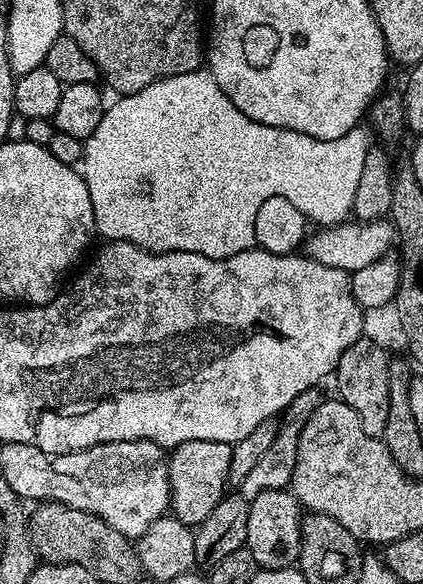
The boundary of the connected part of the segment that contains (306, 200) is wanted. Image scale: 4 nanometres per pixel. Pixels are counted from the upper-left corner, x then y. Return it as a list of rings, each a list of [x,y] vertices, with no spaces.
[[[207,70],[188,72],[187,74],[175,74],[162,80],[152,80],[141,91],[133,95],[121,96],[117,102],[112,102],[106,107],[100,122],[89,135],[83,146],[83,175],[88,182],[88,193],[91,195],[91,206],[95,213],[96,226],[94,231],[109,242],[126,241],[128,244],[137,245],[147,249],[149,252],[187,252],[203,254],[207,258],[216,260],[226,260],[240,252],[246,252],[248,248],[254,247],[253,231],[255,230],[255,214],[259,214],[259,206],[267,202],[267,198],[287,198],[295,210],[299,210],[305,215],[306,221],[317,223],[317,226],[332,226],[346,223],[350,219],[353,203],[355,202],[355,190],[359,186],[359,177],[363,170],[363,158],[367,158],[371,147],[371,140],[361,133],[360,127],[353,128],[343,138],[331,138],[330,140],[320,140],[311,138],[302,132],[287,130],[279,126],[263,126],[227,98],[215,82],[215,78]]]

